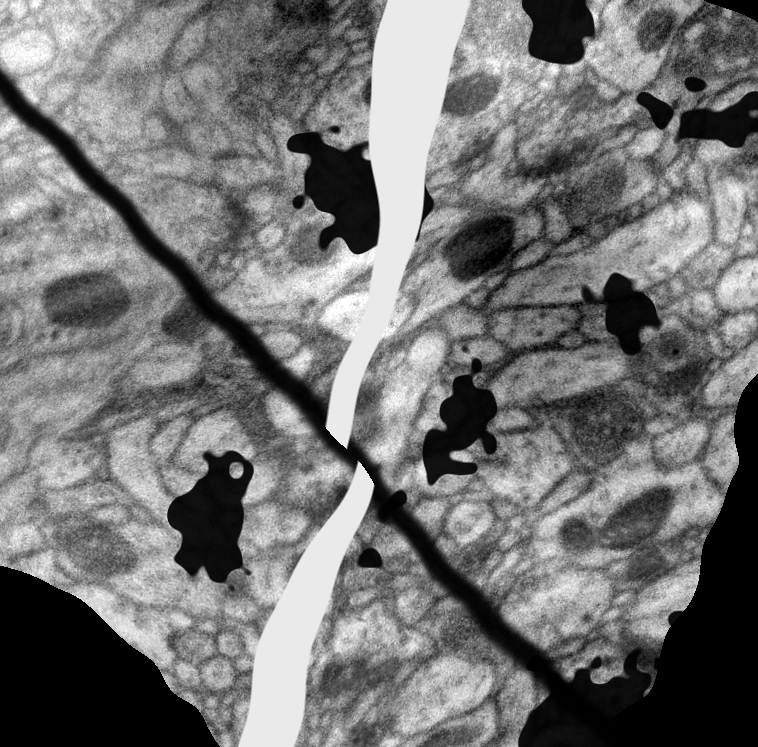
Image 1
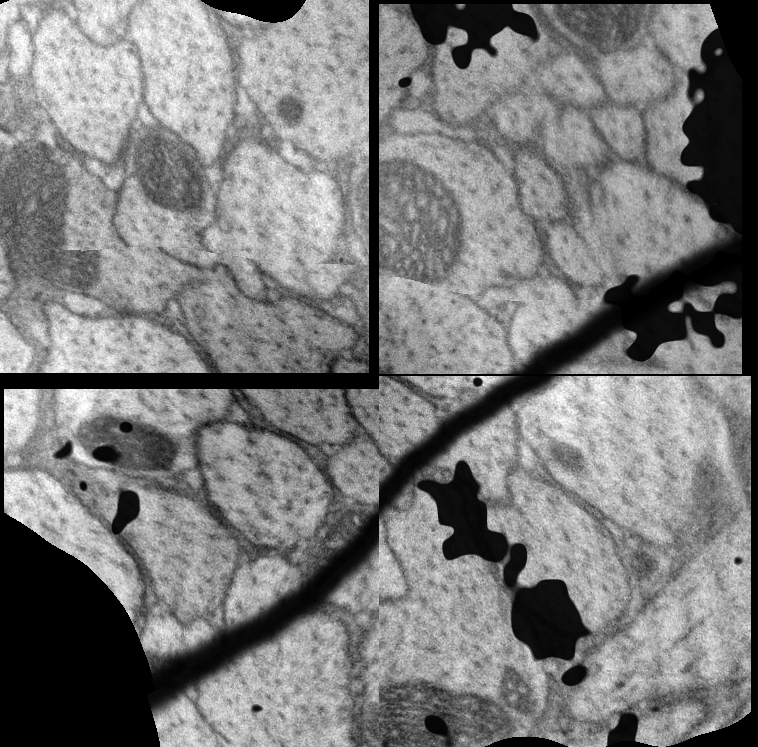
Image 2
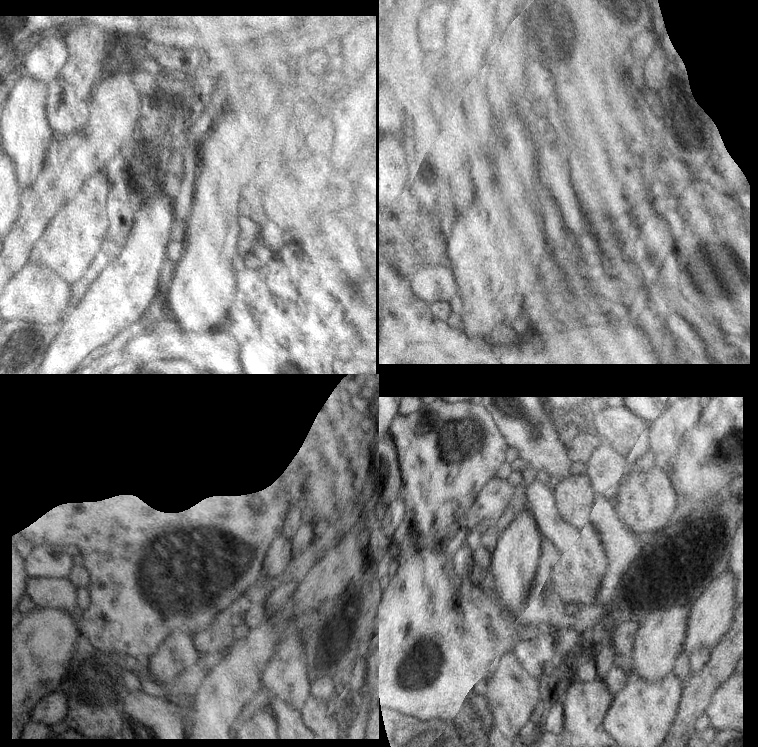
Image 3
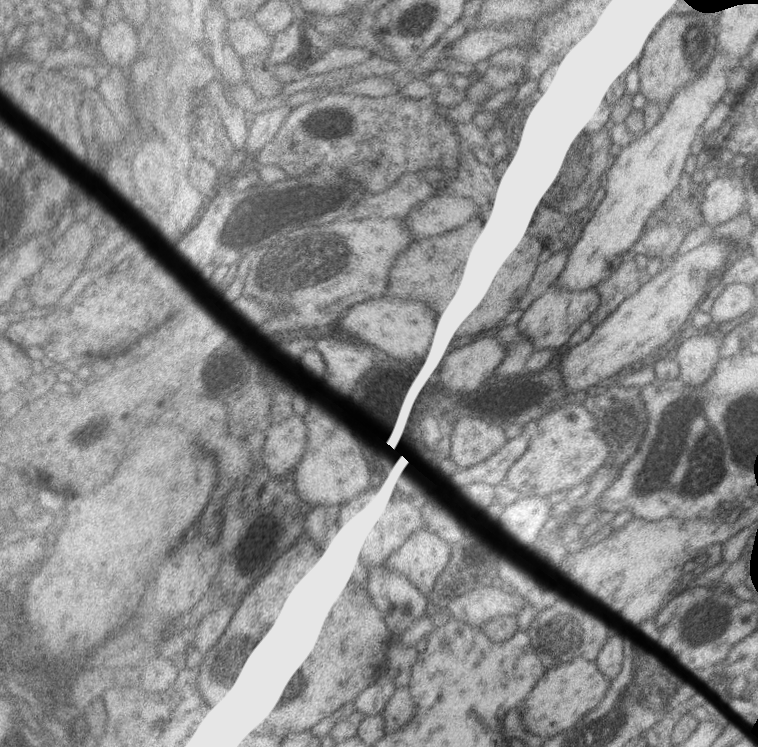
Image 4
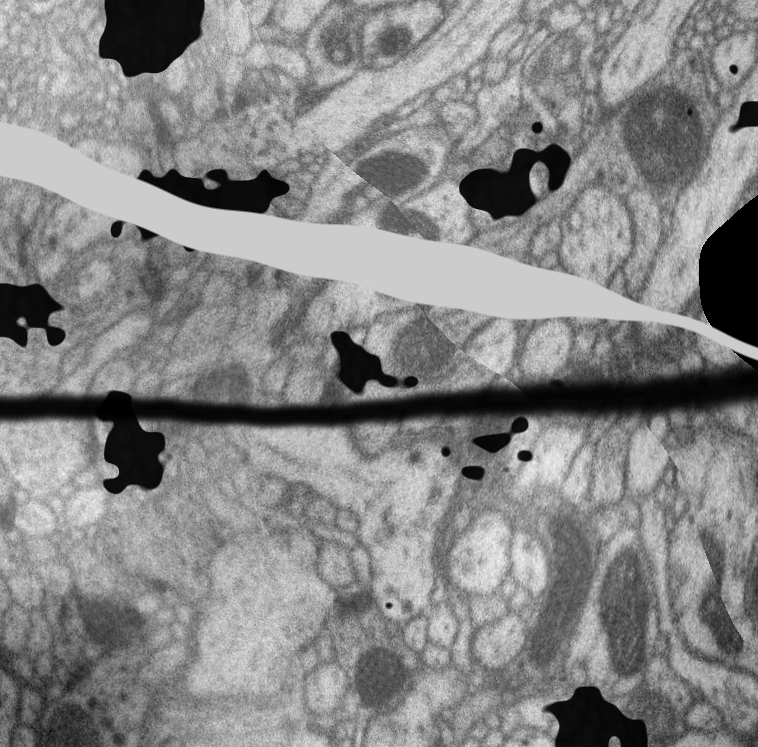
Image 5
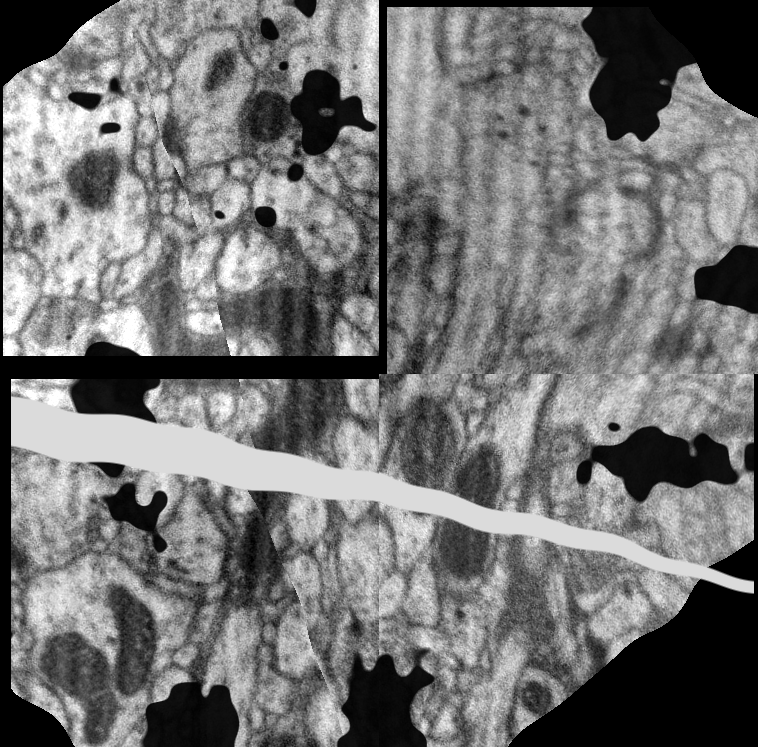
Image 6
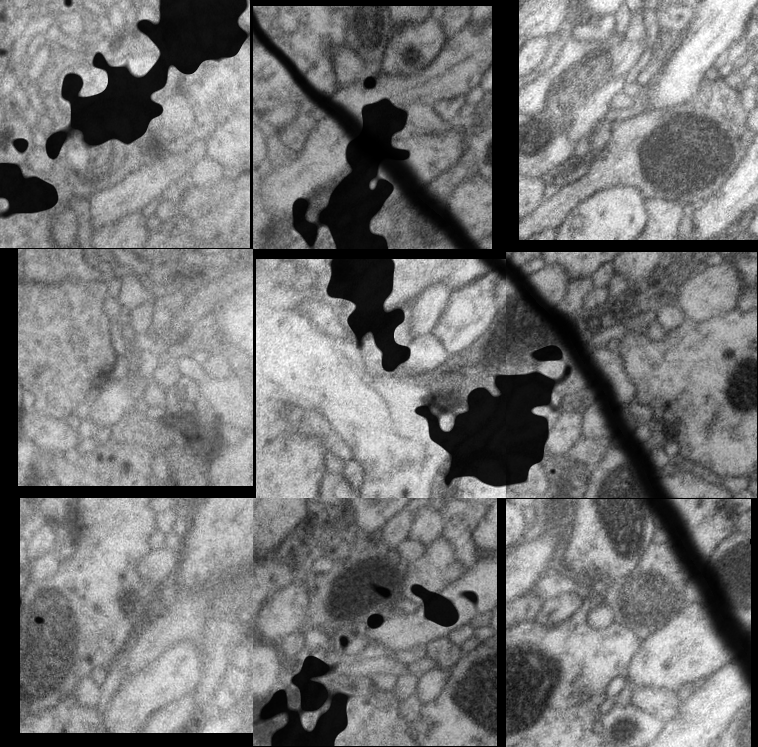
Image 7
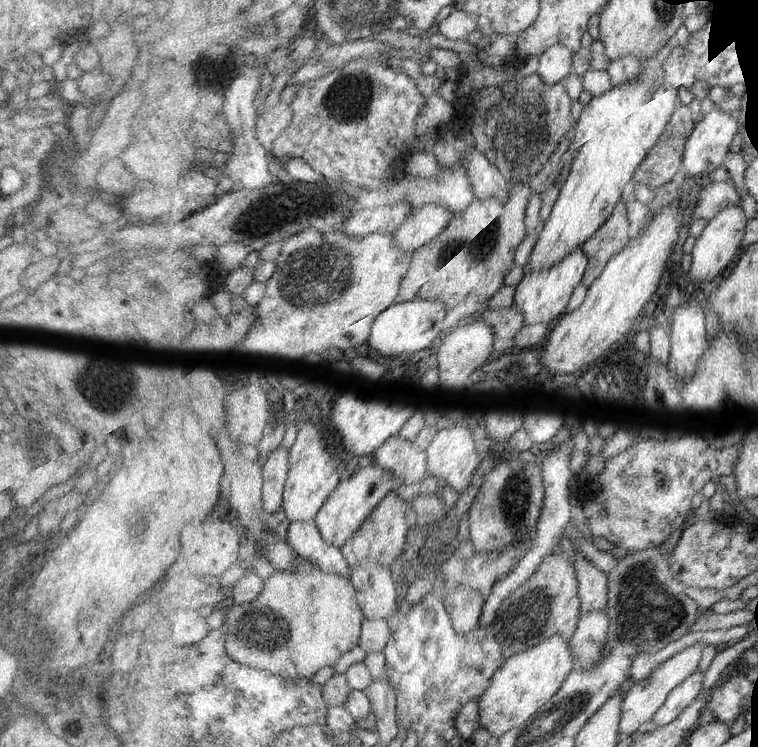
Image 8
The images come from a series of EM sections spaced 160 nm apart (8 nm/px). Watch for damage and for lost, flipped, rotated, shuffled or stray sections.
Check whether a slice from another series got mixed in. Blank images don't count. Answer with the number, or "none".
2

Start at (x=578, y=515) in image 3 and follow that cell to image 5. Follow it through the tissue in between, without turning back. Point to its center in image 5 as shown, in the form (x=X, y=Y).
(x=610, y=479)

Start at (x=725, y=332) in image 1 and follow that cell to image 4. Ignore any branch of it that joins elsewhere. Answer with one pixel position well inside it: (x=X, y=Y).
(x=746, y=270)

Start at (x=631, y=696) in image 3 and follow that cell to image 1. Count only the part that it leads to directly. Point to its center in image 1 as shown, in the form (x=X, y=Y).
(x=533, y=328)

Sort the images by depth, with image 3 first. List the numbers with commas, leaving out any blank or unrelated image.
3, 7, 5, 6, 4, 8, 1

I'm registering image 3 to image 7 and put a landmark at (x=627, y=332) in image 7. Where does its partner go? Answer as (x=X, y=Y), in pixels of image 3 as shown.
(x=568, y=619)

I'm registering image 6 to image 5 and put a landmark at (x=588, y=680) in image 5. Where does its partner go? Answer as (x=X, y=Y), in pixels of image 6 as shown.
(x=117, y=318)

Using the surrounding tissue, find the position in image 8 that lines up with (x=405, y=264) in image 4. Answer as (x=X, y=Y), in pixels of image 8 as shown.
(x=409, y=271)

